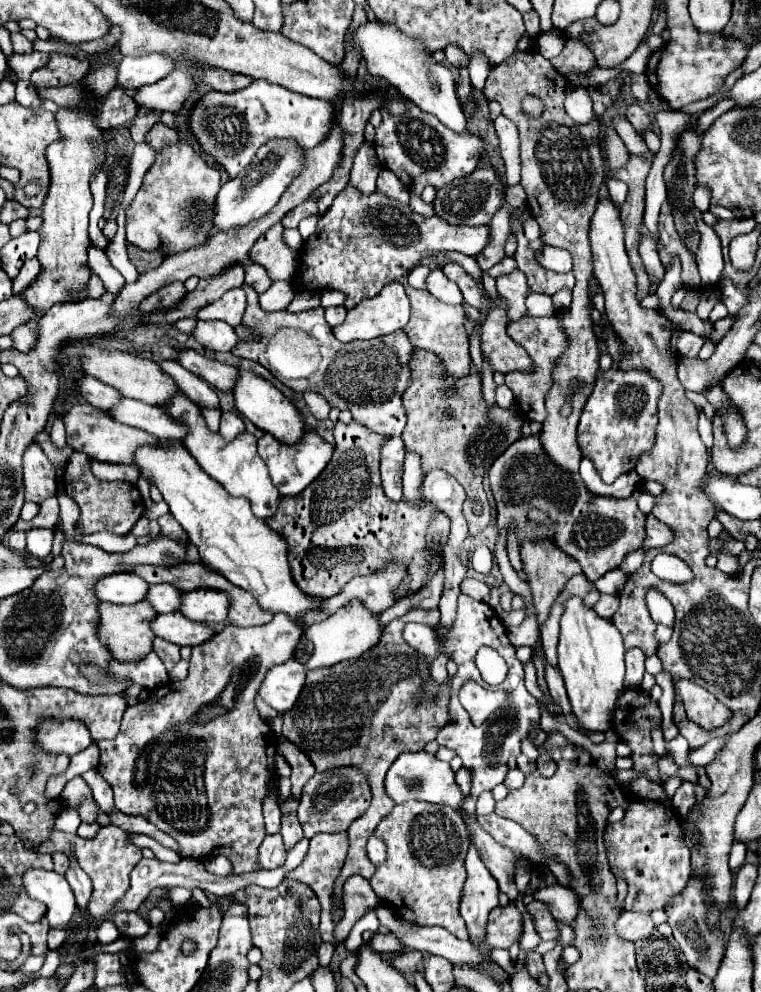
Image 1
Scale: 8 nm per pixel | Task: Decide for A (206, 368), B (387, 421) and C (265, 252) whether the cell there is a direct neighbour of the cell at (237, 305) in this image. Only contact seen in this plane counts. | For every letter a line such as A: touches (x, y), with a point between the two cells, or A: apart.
A: apart
B: touches (246, 303)
C: apart

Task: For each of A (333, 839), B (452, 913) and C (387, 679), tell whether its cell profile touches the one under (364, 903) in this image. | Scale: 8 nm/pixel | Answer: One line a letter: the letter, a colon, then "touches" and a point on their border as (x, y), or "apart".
A: touches (333, 934)
B: touches (374, 892)
C: touches (342, 892)

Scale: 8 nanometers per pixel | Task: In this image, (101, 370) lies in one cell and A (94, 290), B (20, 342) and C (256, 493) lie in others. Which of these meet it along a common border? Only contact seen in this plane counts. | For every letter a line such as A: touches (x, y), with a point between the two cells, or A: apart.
A: apart
B: apart
C: touches (171, 398)

